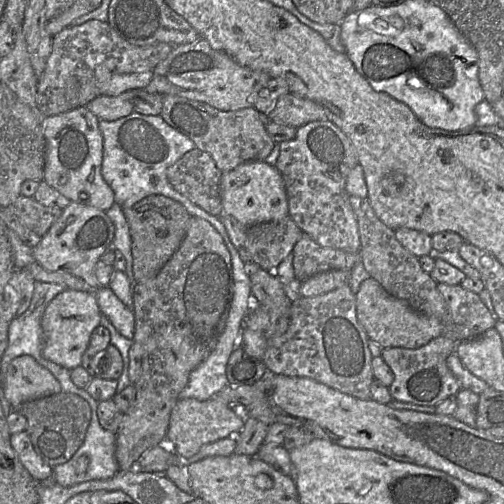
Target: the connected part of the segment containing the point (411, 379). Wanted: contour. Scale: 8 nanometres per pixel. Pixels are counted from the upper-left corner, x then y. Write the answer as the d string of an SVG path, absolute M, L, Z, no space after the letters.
M440 335L415 349L402 347L383 349L381 357L394 376L392 384L388 387L392 399L417 405L436 406L447 397L456 395L462 388L447 367L446 359L455 352L457 343L453 338Z

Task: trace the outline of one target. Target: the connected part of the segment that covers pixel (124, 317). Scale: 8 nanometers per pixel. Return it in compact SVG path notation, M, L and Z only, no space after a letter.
M100 287L96 291L97 303L101 314L106 316L114 328L125 338L133 340L134 315L109 287Z

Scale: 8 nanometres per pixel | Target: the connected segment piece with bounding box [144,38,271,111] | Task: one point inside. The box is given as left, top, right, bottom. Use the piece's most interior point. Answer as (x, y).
(195, 71)

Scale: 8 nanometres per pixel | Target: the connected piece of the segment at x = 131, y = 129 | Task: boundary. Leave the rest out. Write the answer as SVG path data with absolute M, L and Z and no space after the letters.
M135 111L114 121L99 120L98 126L103 137L101 172L115 196L115 203L105 212L114 225L112 246L122 253L126 263L132 263L132 253L130 230L124 210L131 209L141 199L154 194L178 201L192 217L209 222L221 235L231 254L240 254L232 244L221 218L192 203L177 192L167 179L167 169L185 153L196 148L191 139L168 125L160 115L144 115Z

